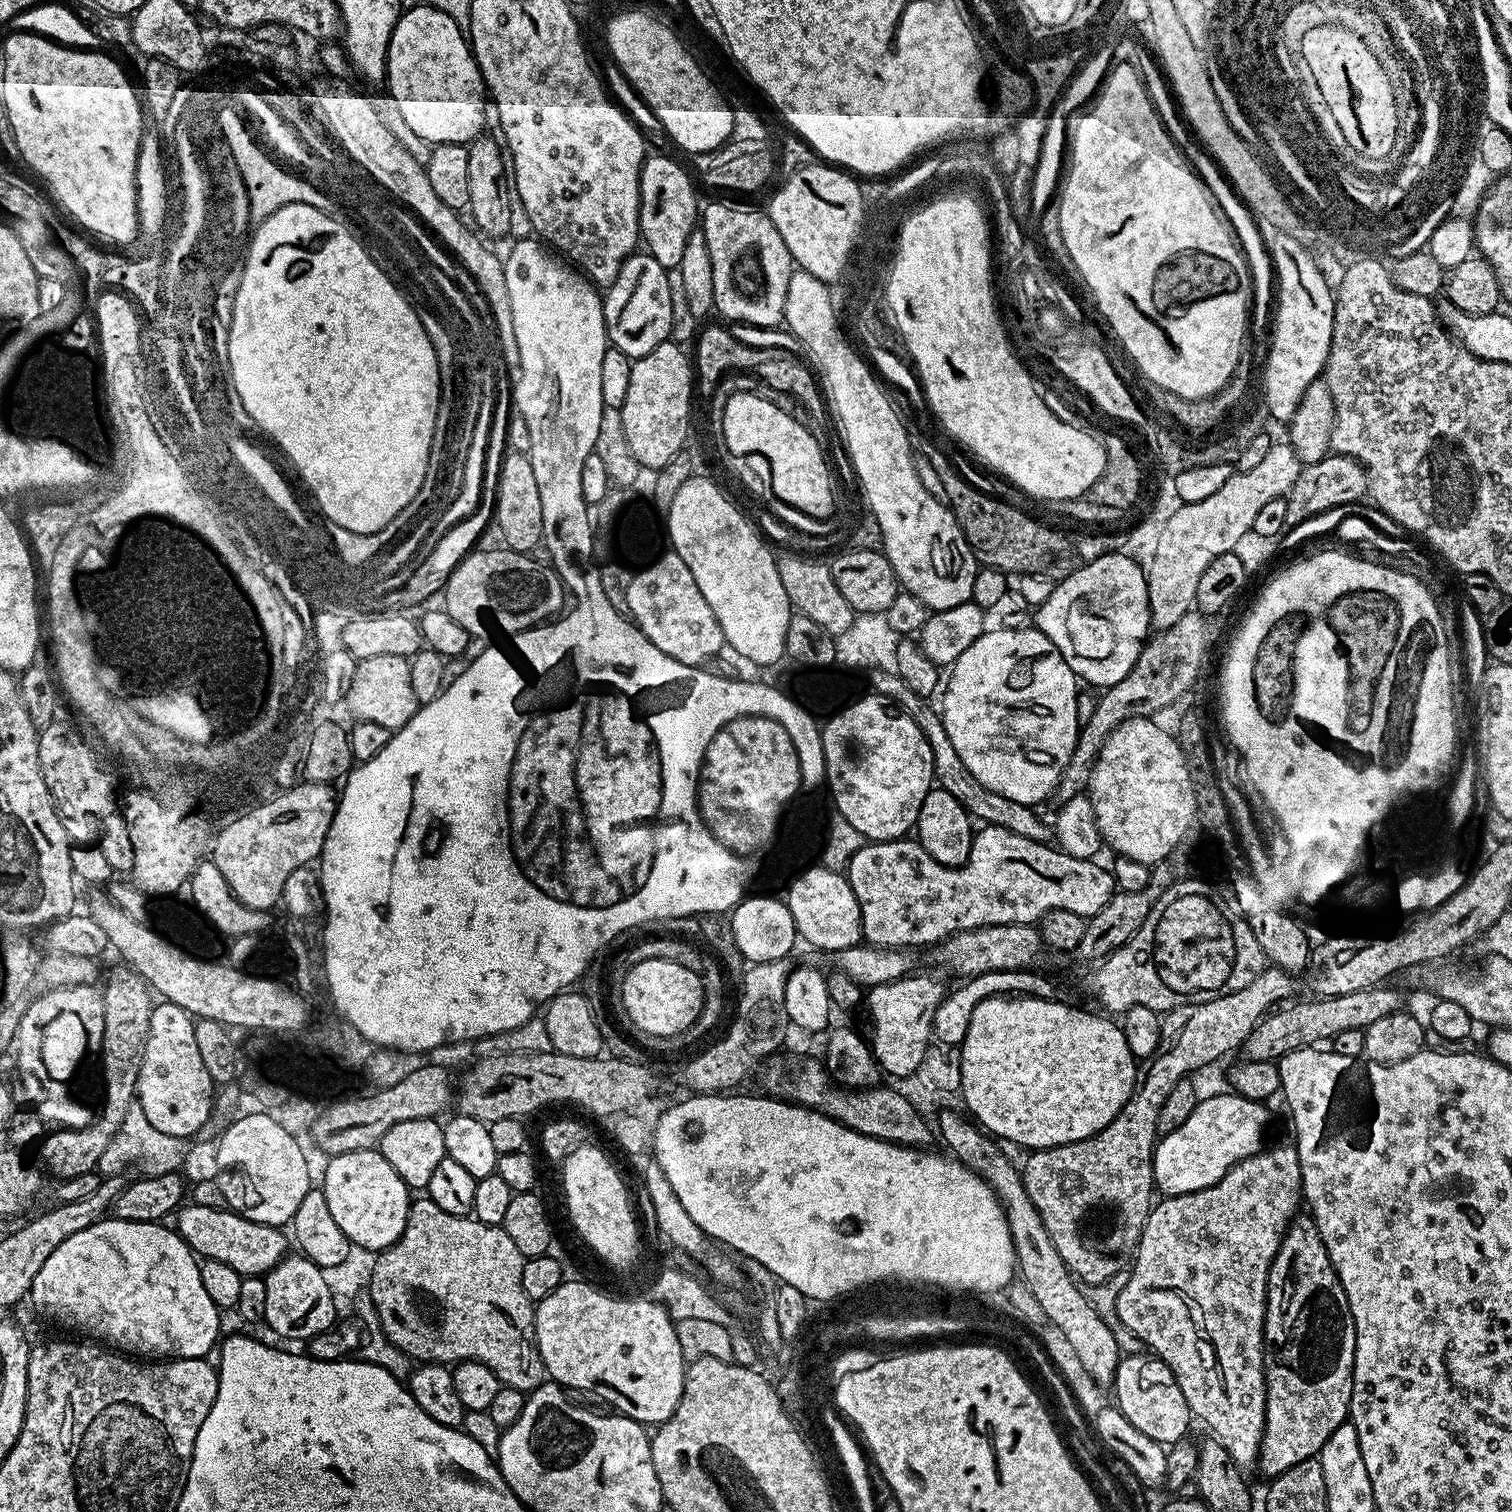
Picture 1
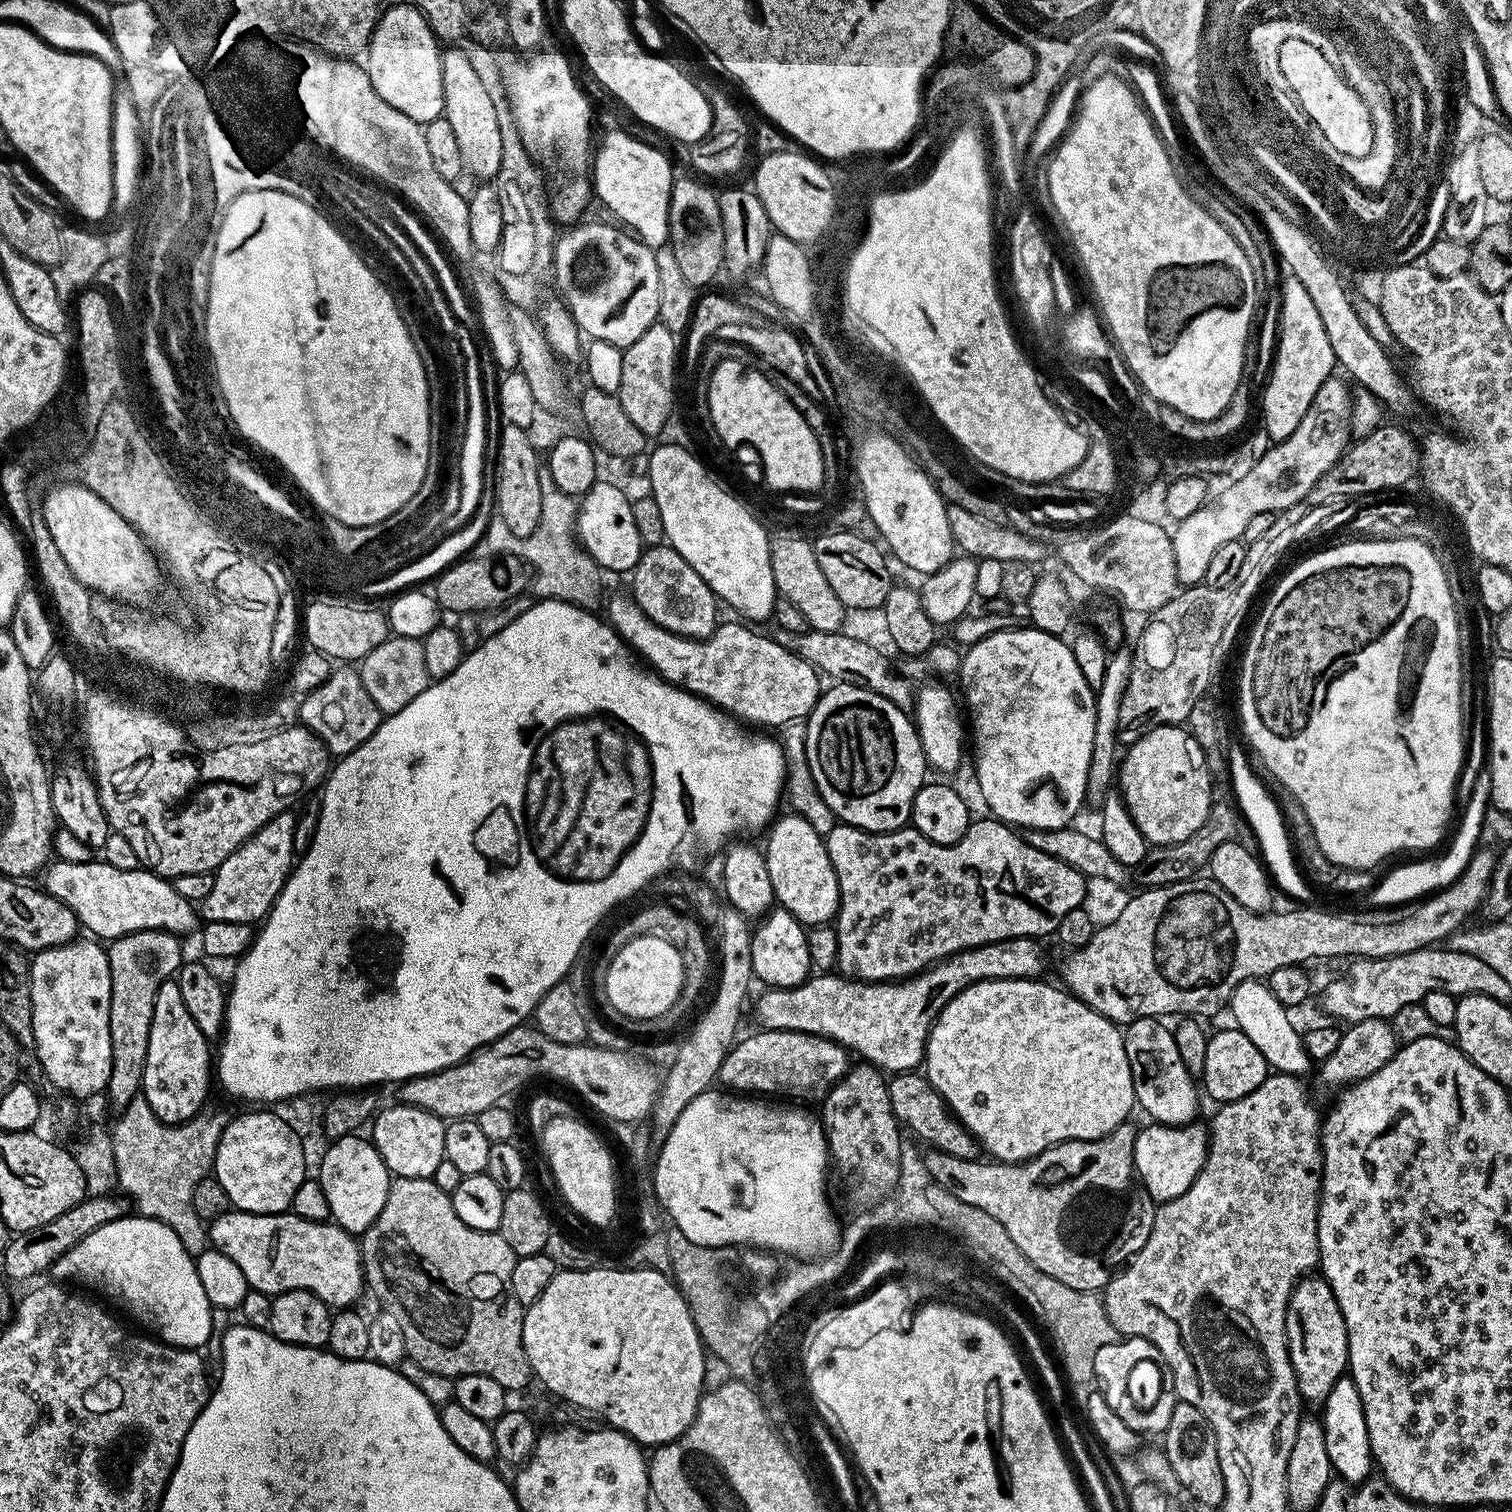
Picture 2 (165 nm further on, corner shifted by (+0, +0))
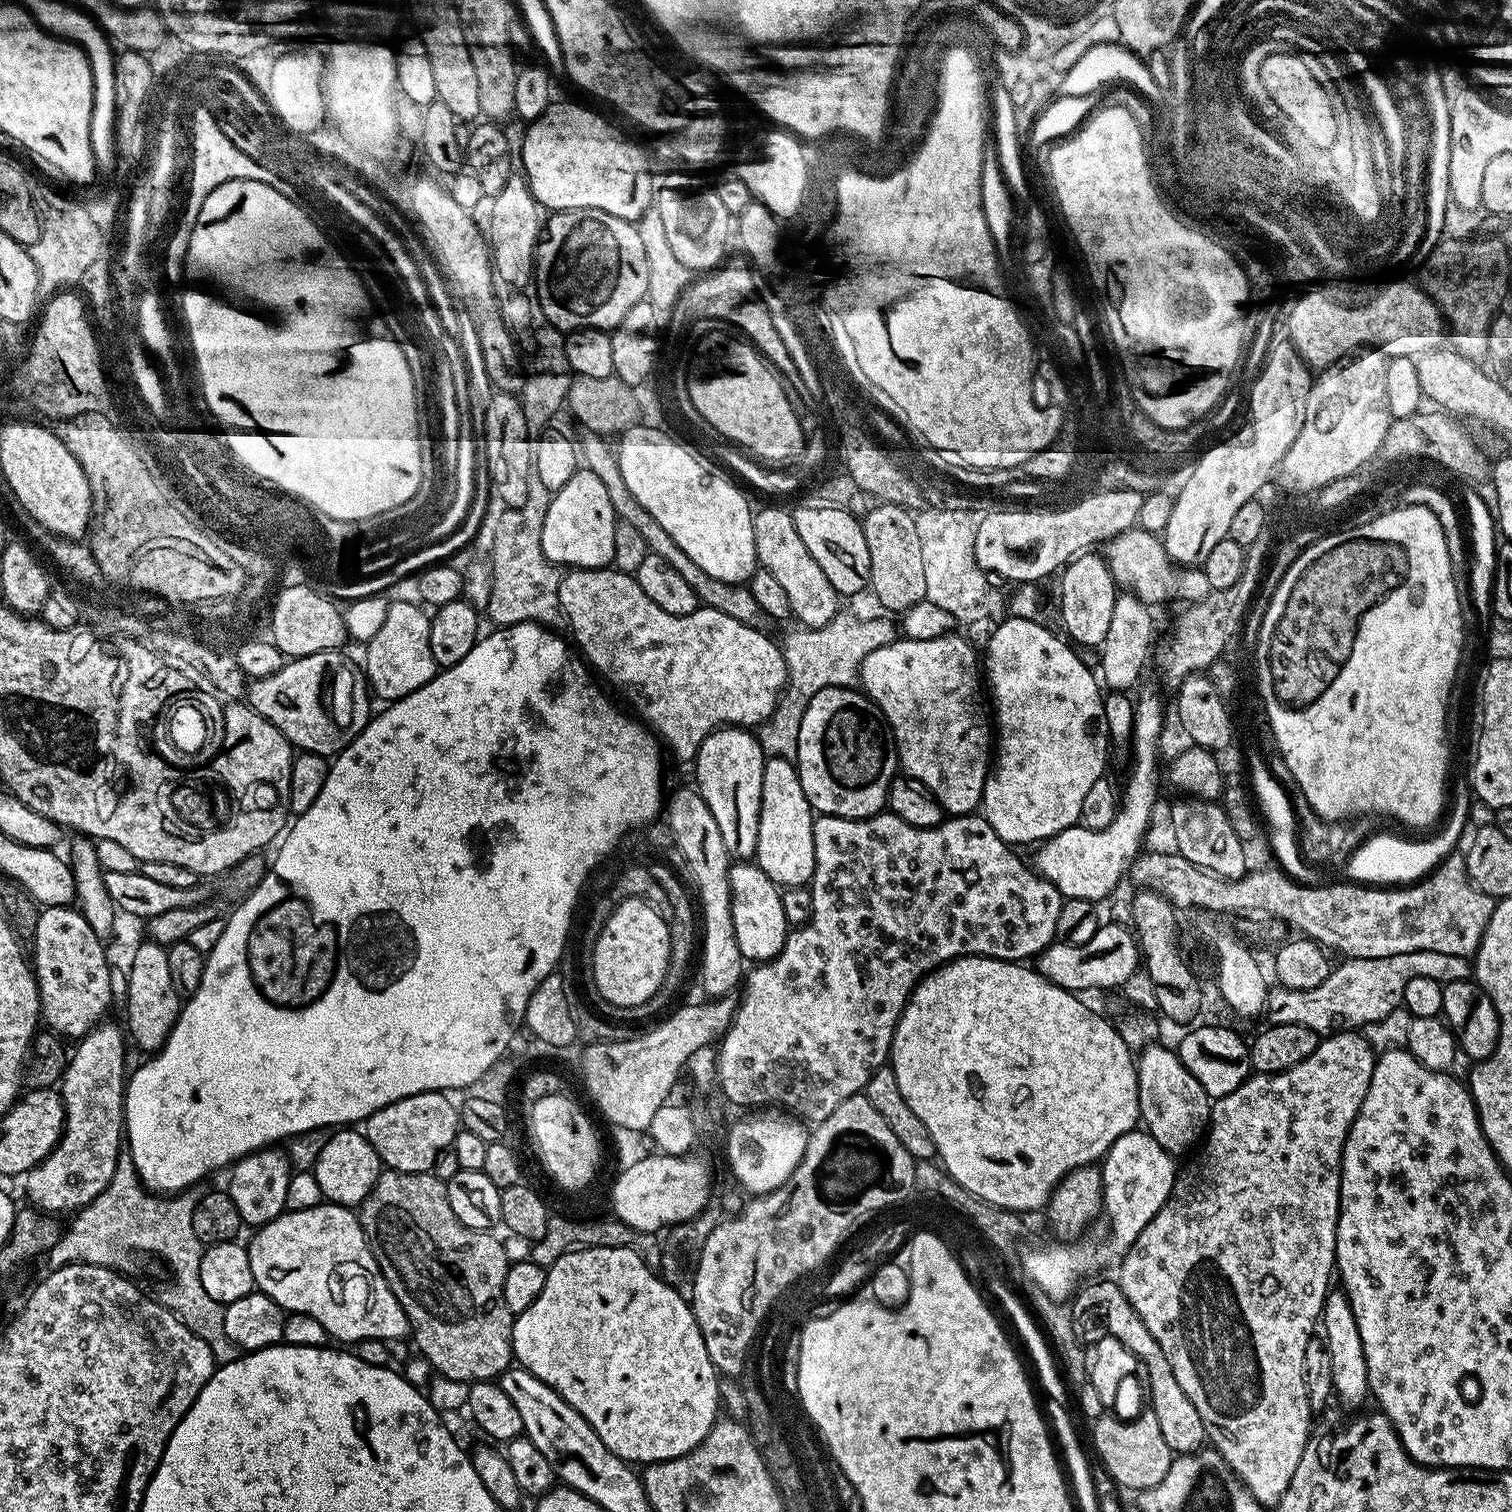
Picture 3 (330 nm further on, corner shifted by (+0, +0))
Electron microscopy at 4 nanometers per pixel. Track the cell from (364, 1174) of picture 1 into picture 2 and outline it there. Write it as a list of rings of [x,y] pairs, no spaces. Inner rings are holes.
[[[353,1134],[343,1136],[340,1140],[331,1141],[325,1151],[325,1157],[322,1158],[319,1179],[322,1190],[326,1194],[326,1202],[330,1202],[331,1219],[340,1228],[353,1234],[365,1232],[374,1222],[374,1218],[378,1218],[378,1214],[382,1214],[382,1206],[386,1206],[386,1194],[390,1183],[390,1173],[386,1162],[382,1162],[382,1158],[376,1147],[373,1146],[371,1139],[364,1137],[363,1140],[362,1137],[363,1135]]]

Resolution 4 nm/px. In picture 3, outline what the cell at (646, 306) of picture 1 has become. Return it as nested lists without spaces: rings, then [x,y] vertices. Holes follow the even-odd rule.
[[[566,208],[556,210],[547,217],[546,231],[536,245],[534,265],[534,291],[539,311],[553,324],[553,329],[599,328],[615,330],[630,314],[638,301],[647,297],[646,250],[642,250],[642,238],[631,220],[623,220],[614,214],[606,214],[593,208]]]

